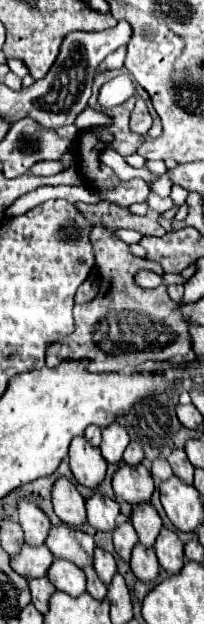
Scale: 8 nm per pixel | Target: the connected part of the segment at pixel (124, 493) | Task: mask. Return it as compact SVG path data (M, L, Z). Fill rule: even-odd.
M123 465L113 475L113 491L117 501L127 501L131 505L147 503L153 495L153 477L145 465Z

